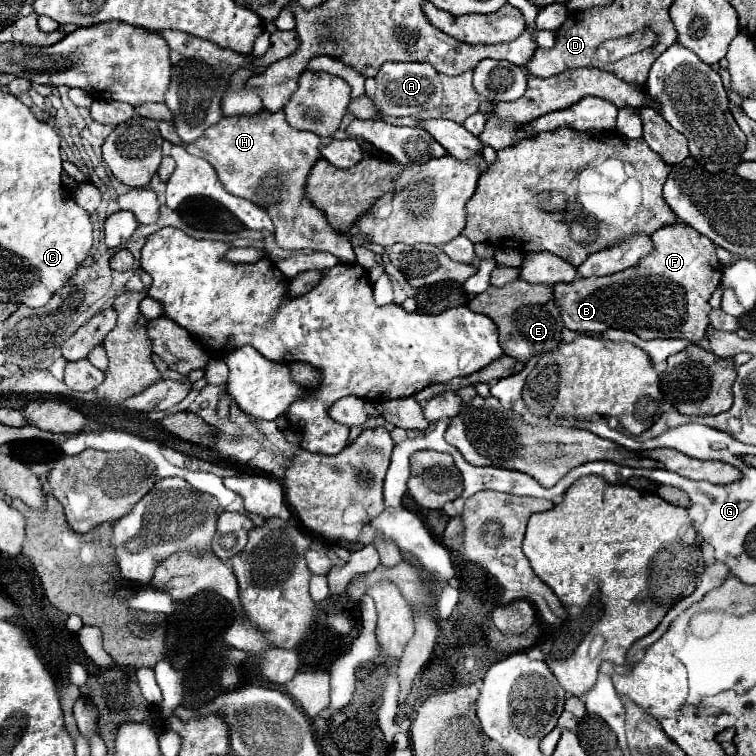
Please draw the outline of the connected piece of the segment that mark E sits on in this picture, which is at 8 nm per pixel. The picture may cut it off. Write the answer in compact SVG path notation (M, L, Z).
M519 278L503 288L489 286L485 292L477 294L467 306L479 314L489 316L495 322L503 352L519 362L527 362L531 356L551 352L561 344L563 322L559 310L553 304L551 286L529 284Z

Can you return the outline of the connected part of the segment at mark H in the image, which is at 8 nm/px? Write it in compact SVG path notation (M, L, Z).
M261 110L253 116L221 118L221 122L207 128L199 140L187 144L187 152L207 160L229 194L259 204L259 208L271 216L279 248L329 252L351 264L355 262L355 254L349 236L337 234L329 226L323 212L313 208L305 196L307 176L313 164L321 158L319 146L327 142L329 138L315 136L313 132L299 132L287 126L283 110Z

